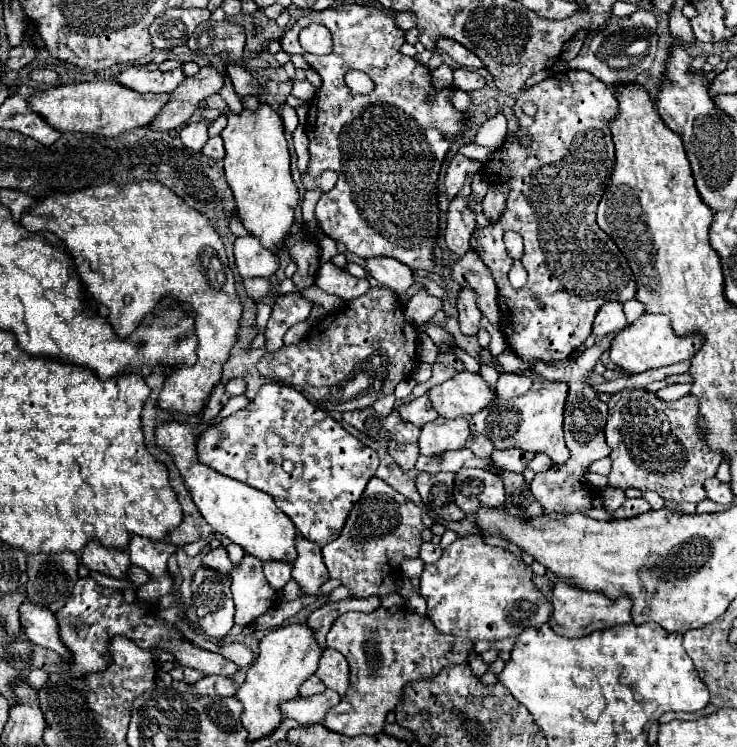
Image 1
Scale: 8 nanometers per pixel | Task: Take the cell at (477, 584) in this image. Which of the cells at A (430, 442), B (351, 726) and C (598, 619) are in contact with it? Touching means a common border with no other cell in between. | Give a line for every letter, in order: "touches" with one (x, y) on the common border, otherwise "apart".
A: apart
B: touches (447, 633)
C: touches (552, 608)

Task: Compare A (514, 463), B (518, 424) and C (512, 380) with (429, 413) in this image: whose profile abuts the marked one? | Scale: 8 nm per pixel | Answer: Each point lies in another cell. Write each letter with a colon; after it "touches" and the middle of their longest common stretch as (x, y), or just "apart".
A: apart
B: apart
C: apart

